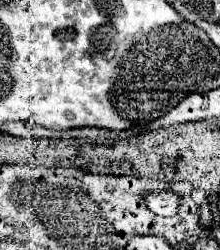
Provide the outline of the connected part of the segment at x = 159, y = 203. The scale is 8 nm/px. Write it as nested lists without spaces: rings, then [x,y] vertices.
[[[165,192],[165,194],[155,194],[147,198],[149,208],[159,214],[159,216],[175,216],[177,214],[177,206],[179,206],[179,196]]]

